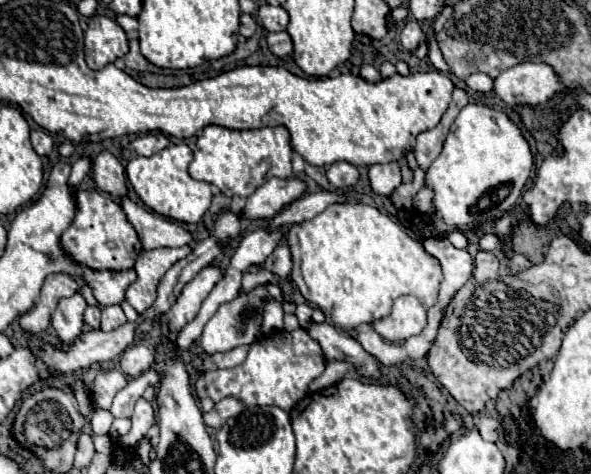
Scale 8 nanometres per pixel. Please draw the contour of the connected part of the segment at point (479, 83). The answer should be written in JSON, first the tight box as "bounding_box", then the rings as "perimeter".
{"bounding_box":[465,73,493,93],"perimeter":[[[473,73],[465,79],[467,87],[471,87],[473,91],[479,91],[479,93],[487,93],[493,89],[493,79],[485,73]]]}

